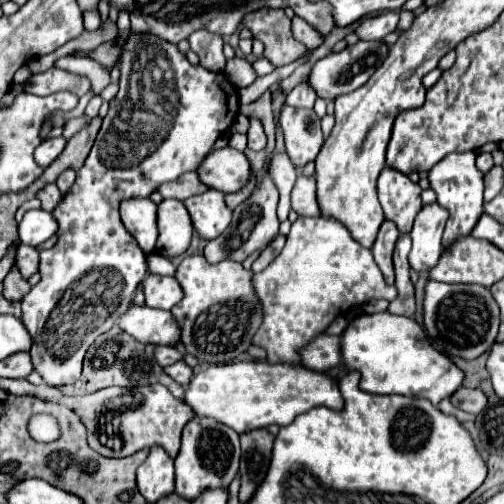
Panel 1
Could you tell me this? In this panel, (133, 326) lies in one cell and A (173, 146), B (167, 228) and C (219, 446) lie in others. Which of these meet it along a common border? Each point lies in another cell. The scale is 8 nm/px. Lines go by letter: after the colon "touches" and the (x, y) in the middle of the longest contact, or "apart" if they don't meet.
A: touches (123, 312)
B: apart
C: apart

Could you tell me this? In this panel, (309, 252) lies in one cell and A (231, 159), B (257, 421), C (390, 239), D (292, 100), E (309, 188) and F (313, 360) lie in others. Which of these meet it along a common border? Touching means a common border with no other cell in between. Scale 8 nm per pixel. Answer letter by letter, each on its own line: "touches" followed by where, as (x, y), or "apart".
A: apart
B: touches (283, 362)
C: touches (380, 269)
D: apart
E: touches (309, 216)
F: touches (304, 345)

